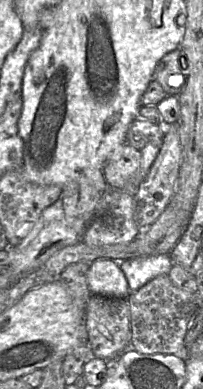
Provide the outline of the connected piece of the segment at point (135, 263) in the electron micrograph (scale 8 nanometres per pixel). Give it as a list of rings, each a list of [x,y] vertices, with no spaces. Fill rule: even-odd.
[[[168,254],[140,256],[118,262],[124,272],[130,294],[142,288],[153,278],[168,274],[172,260]]]

